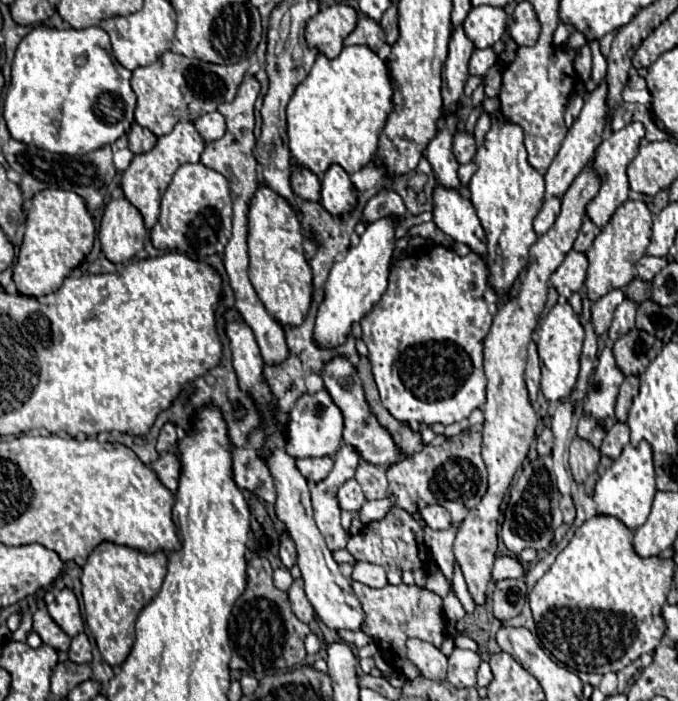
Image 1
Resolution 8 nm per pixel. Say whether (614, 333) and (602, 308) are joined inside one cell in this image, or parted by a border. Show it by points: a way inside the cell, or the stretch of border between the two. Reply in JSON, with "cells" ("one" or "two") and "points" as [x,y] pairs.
{"cells":"two","points":[[608,334],[608,330],[611,326],[615,311],[617,310],[617,307],[626,298]]}

